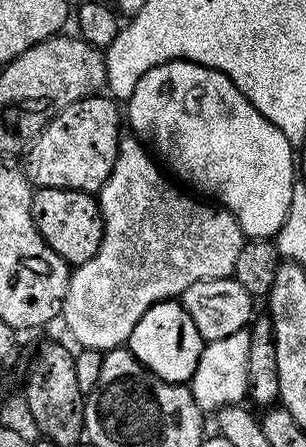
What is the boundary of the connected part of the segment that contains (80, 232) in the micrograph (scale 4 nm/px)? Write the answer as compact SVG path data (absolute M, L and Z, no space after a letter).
M36 188L32 193L30 214L34 218L34 226L38 230L38 234L42 234L42 238L46 242L46 246L50 246L50 250L54 250L54 254L61 256L69 266L90 262L90 258L94 258L94 254L98 254L98 246L102 246L104 219L100 213L100 201L93 193L79 192L69 188Z

